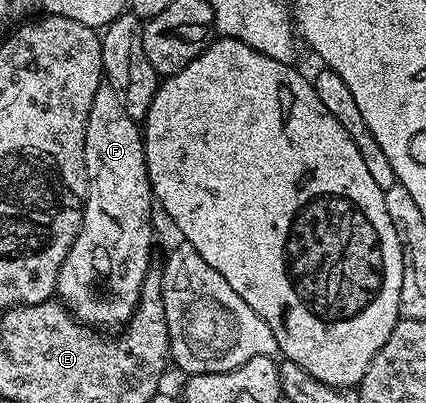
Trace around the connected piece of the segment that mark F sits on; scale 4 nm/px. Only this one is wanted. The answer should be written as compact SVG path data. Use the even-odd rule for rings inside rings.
M110 83L99 84L97 95L93 95L93 107L89 107L89 119L85 127L85 171L87 172L87 202L83 205L83 226L79 228L79 234L73 247L69 247L69 255L65 255L65 263L61 263L61 271L55 284L57 297L62 304L67 306L68 313L84 326L119 325L118 327L123 327L130 322L135 308L139 306L139 298L143 295L143 280L148 269L153 265L153 261L151 261L151 205L153 209L153 198L140 126L131 118L129 111L125 111L119 98L119 92Z

